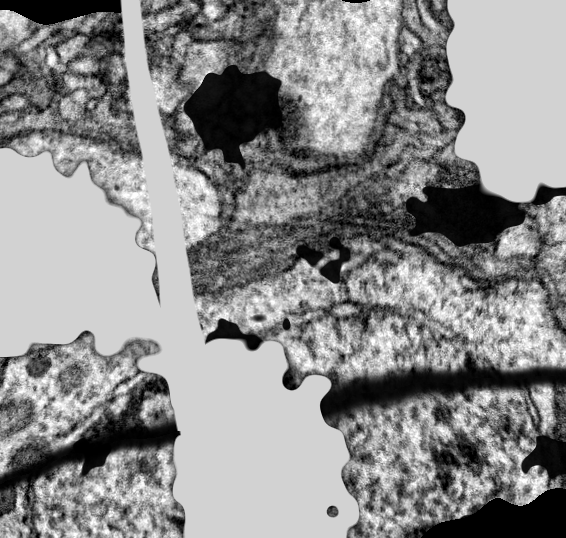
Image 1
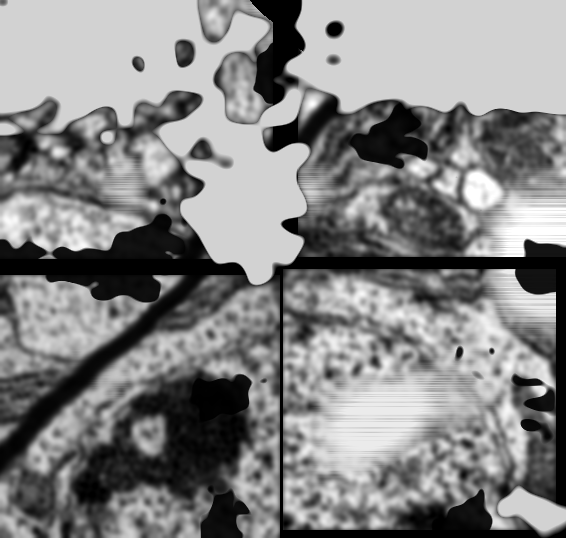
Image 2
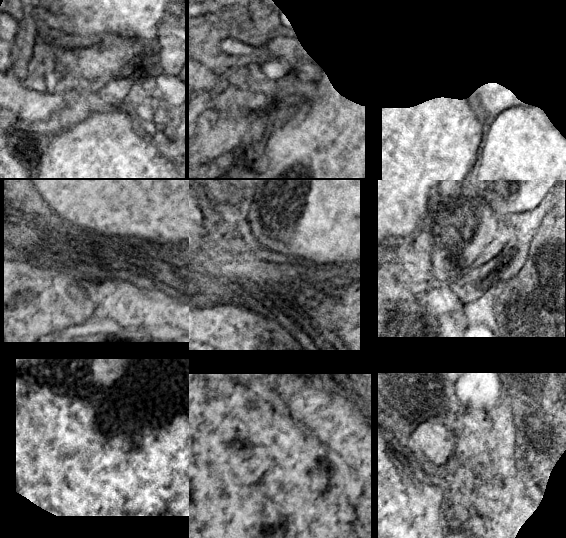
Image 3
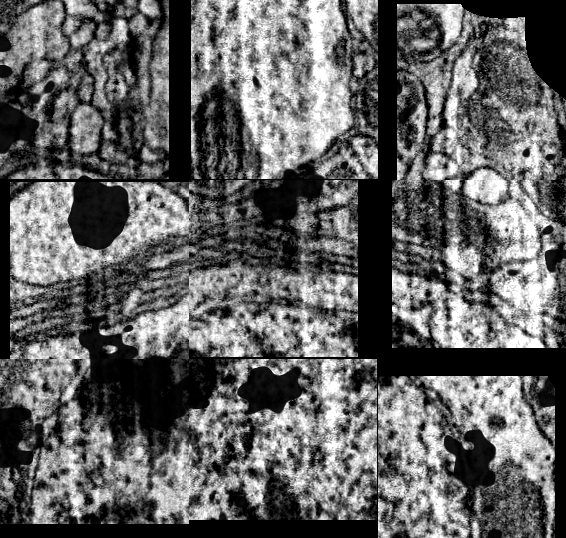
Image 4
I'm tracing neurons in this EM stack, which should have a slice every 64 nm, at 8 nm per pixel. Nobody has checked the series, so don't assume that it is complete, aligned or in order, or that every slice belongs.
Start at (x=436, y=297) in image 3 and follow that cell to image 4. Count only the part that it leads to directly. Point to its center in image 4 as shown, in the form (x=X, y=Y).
(x=440, y=168)

